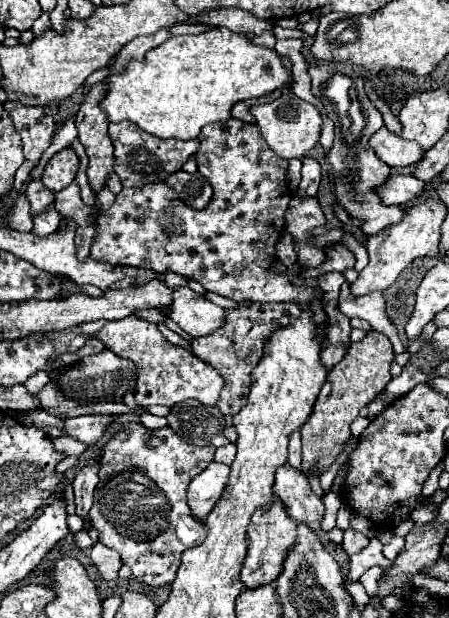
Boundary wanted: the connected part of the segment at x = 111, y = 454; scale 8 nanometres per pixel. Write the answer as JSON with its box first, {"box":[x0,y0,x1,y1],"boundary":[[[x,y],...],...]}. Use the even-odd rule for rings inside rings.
{"box":[89,423,215,587],"boundary":[[[125,423],[107,441],[101,453],[99,483],[95,487],[93,507],[89,509],[89,523],[99,531],[99,541],[121,555],[133,577],[149,587],[163,587],[175,579],[185,549],[203,543],[207,529],[201,521],[191,517],[187,505],[187,485],[213,461],[215,447],[197,447],[181,441],[169,427],[149,431],[143,423]]]}

